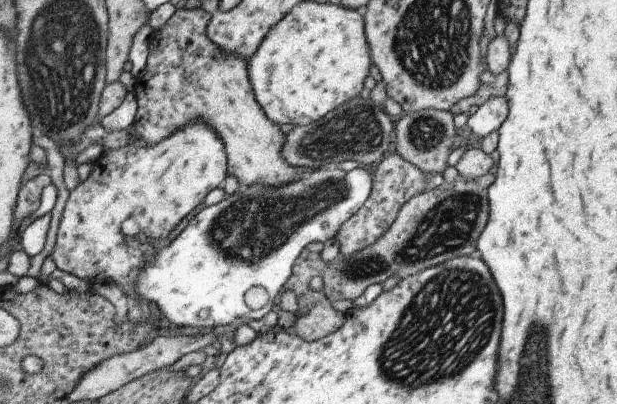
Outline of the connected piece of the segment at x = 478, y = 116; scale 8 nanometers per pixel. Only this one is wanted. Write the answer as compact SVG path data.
M503 95L489 96L466 121L472 134L484 142L489 141L491 133L496 130L507 115L507 101Z

